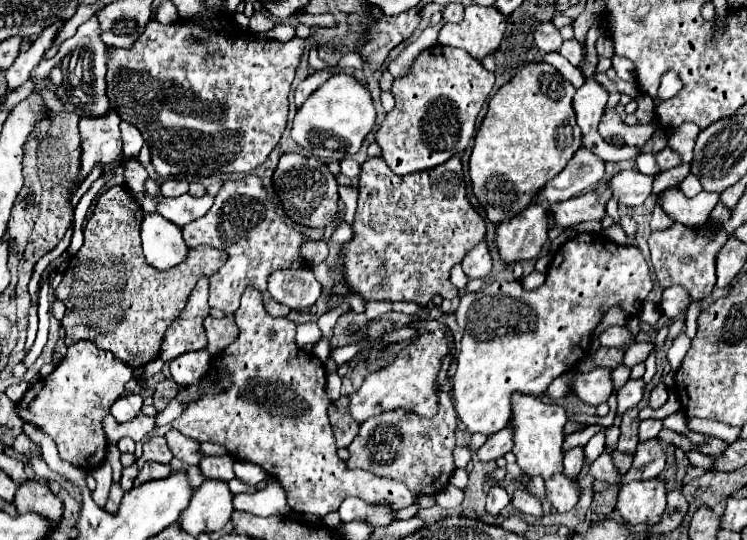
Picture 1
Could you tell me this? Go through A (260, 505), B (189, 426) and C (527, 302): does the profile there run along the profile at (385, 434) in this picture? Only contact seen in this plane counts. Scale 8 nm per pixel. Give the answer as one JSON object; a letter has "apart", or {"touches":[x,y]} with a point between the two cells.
{"A":"apart","B":{"touches":[383,475]},"C":{"touches":[453,403]}}

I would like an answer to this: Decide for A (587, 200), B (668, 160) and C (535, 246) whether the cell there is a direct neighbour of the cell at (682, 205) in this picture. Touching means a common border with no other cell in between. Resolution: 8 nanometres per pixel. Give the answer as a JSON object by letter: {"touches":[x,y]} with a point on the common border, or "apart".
{"A":"apart","B":"apart","C":"apart"}

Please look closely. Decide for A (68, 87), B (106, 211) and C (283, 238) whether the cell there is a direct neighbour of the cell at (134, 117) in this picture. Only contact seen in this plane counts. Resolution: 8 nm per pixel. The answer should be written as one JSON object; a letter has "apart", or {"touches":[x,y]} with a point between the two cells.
{"A":{"touches":[106,81]},"B":"apart","C":{"touches":[240,173]}}

